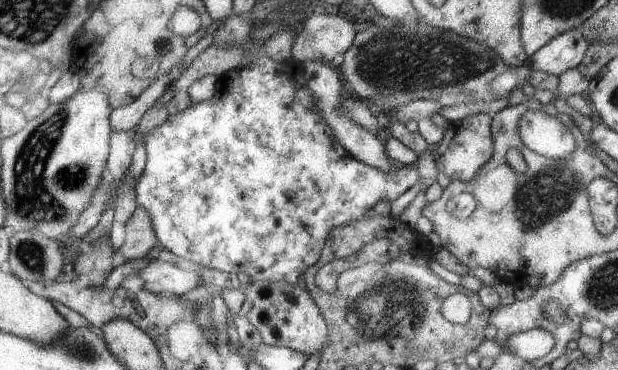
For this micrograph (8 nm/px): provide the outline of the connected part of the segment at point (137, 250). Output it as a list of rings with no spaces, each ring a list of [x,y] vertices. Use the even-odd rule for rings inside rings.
[[[139,206],[127,223],[127,235],[117,249],[125,256],[125,262],[145,257],[153,247],[160,245],[151,214]]]

